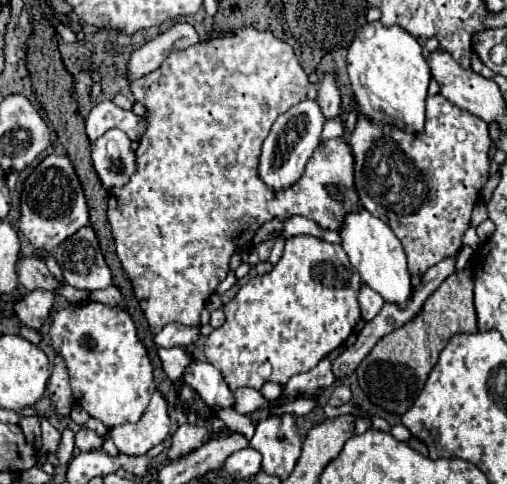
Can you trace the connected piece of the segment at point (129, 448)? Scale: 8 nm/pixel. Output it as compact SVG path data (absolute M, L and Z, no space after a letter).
M155 392L147 412L135 424L123 424L109 430L109 438L115 442L121 454L143 456L153 446L161 444L169 434L169 414L165 398Z

